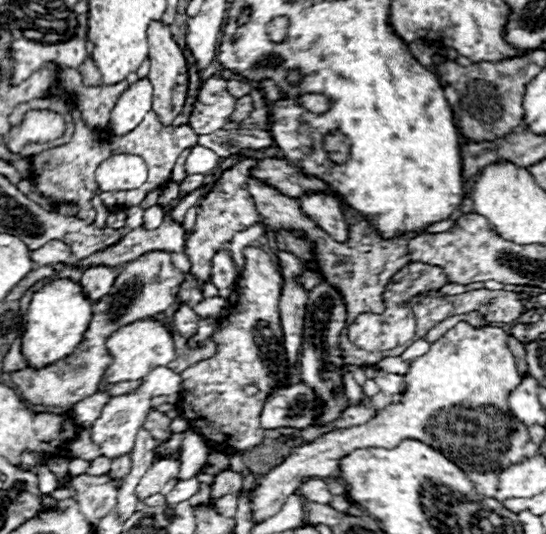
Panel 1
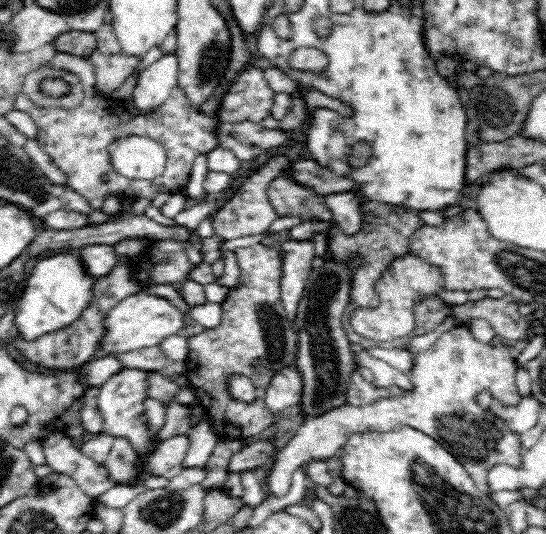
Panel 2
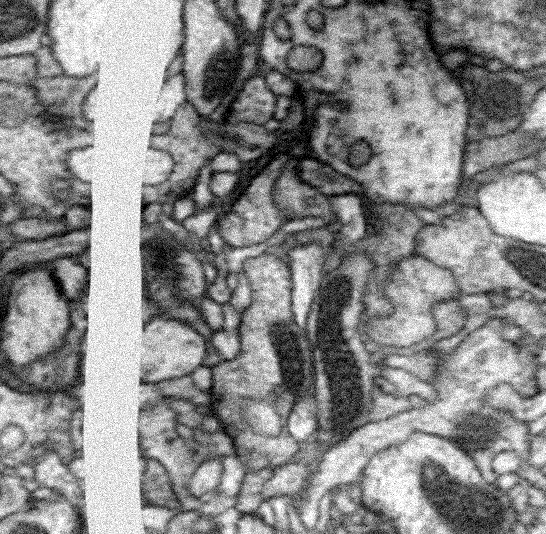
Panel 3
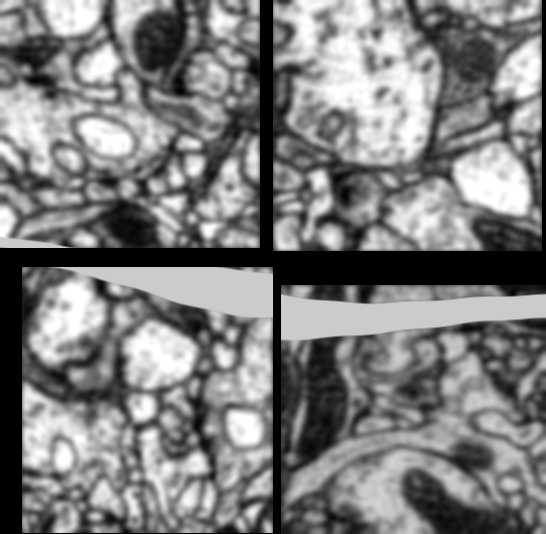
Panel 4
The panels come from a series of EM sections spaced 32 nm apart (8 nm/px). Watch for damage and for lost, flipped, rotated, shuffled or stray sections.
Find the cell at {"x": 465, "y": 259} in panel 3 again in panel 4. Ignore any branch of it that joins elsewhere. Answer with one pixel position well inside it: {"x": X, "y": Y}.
{"x": 450, "y": 236}

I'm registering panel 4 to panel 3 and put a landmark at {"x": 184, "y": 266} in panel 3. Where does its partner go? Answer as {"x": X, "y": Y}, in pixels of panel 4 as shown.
{"x": 157, "y": 234}

